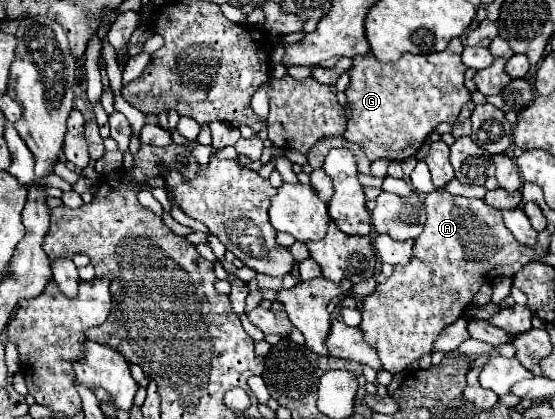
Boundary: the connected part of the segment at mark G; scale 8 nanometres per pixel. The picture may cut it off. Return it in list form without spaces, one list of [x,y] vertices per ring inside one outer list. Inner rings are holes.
[[[453,39],[441,53],[403,53],[399,61],[391,63],[381,63],[371,53],[357,55],[349,69],[351,83],[345,89],[351,113],[343,137],[349,143],[357,143],[369,161],[379,157],[389,161],[415,157],[427,135],[443,121],[453,125],[461,107],[471,99],[463,85],[467,67],[461,61],[461,51],[463,43]]]

